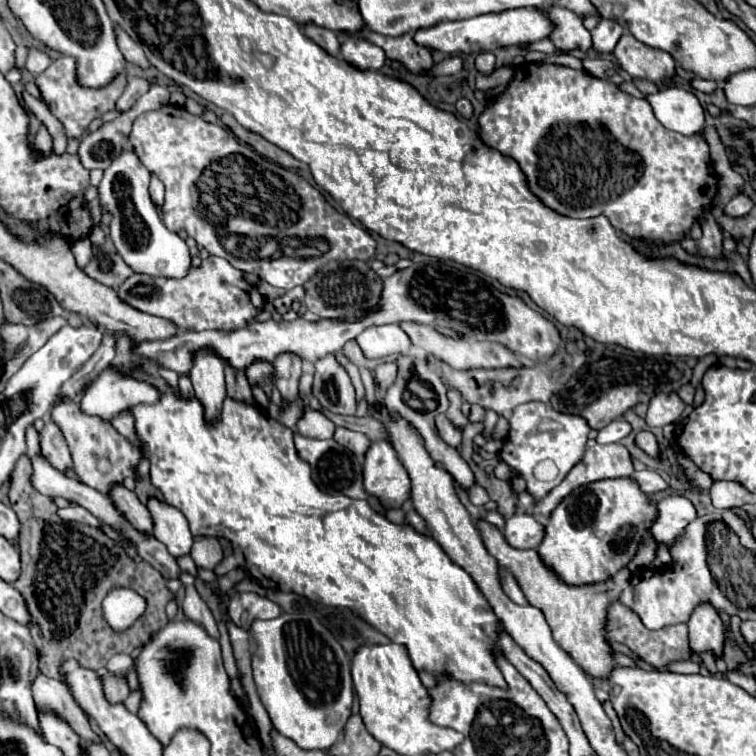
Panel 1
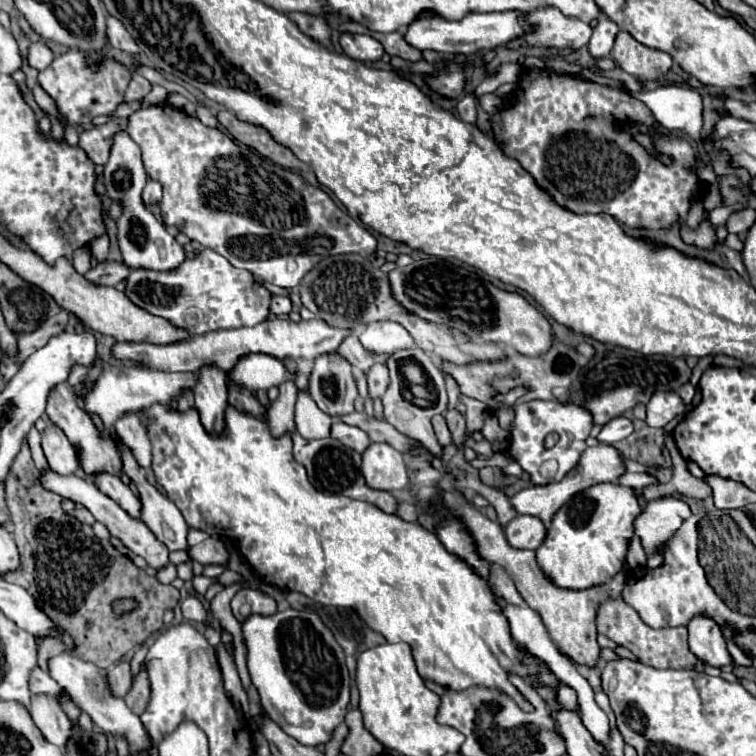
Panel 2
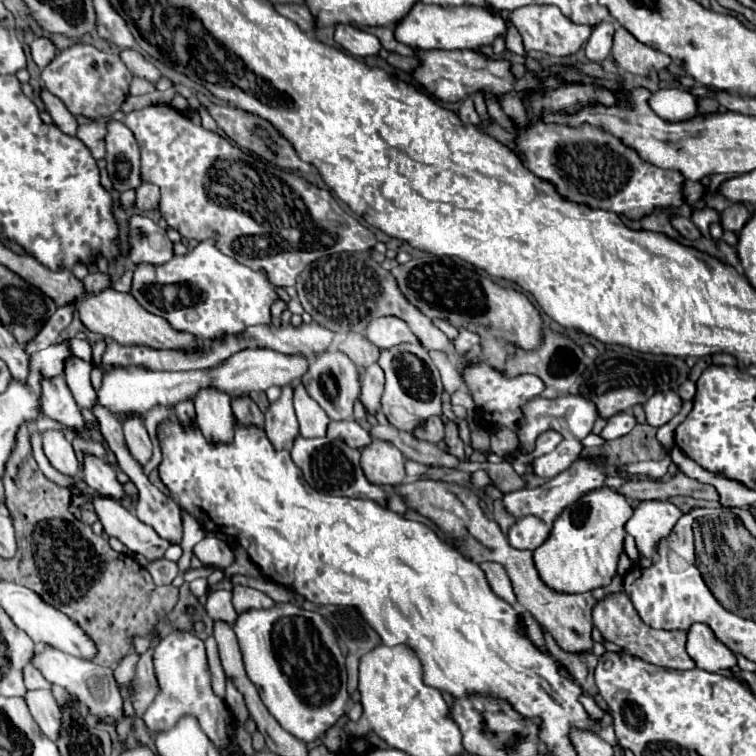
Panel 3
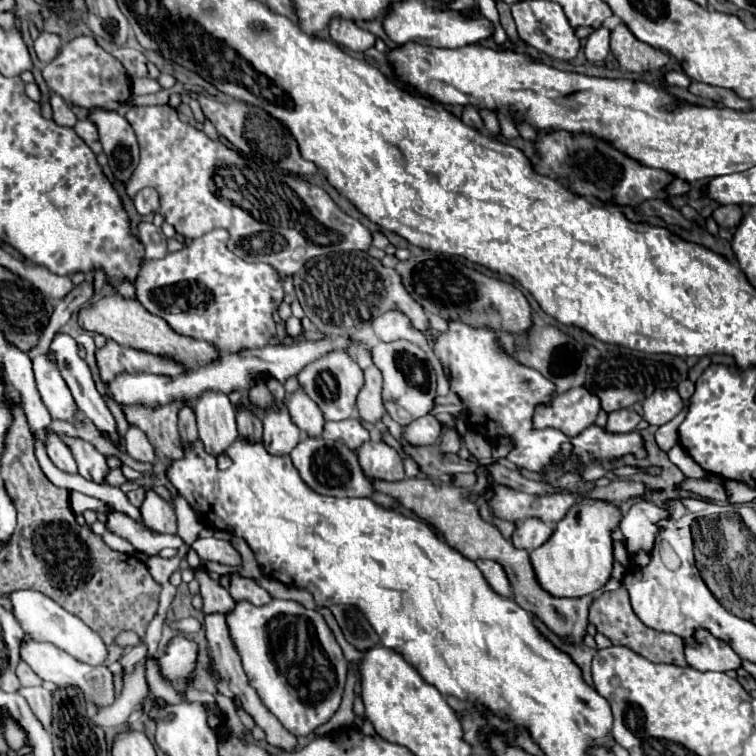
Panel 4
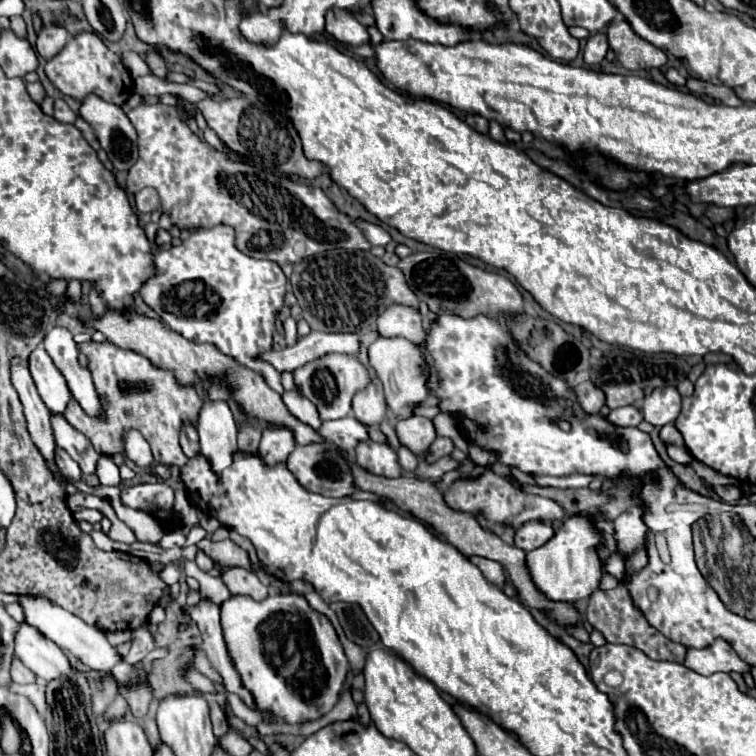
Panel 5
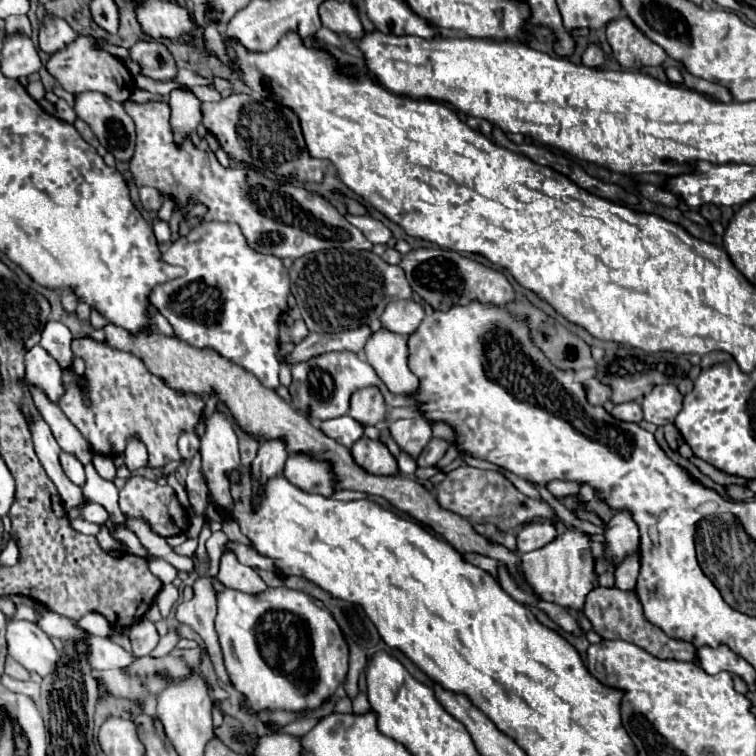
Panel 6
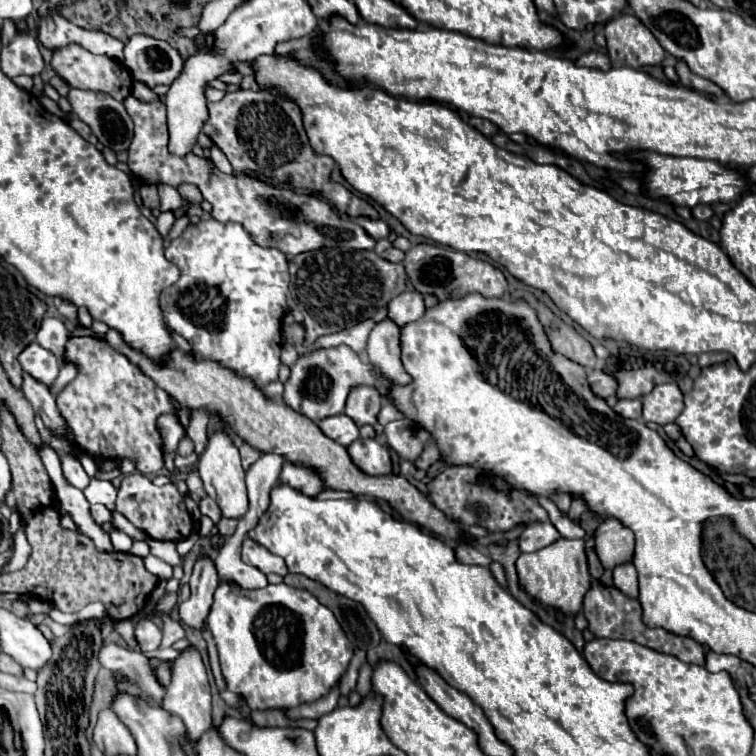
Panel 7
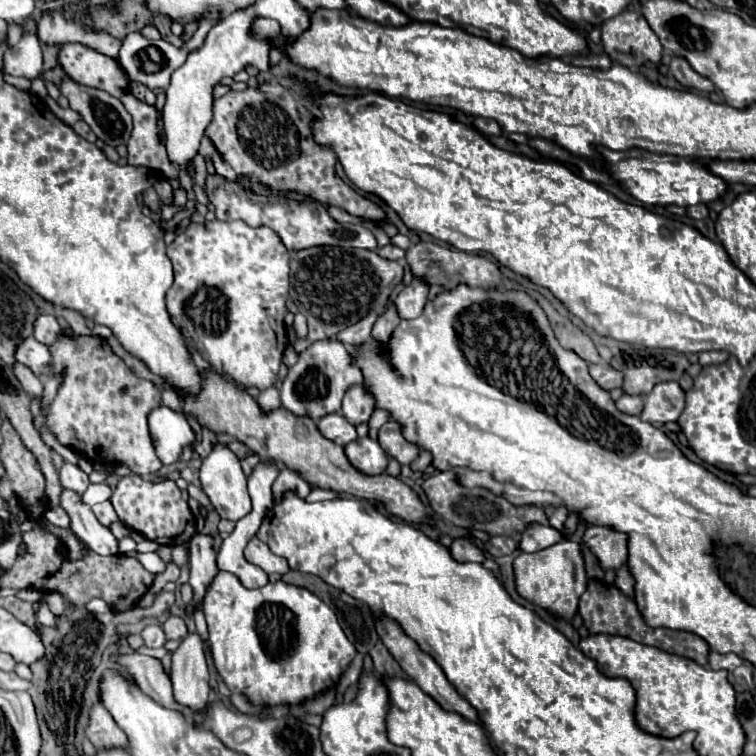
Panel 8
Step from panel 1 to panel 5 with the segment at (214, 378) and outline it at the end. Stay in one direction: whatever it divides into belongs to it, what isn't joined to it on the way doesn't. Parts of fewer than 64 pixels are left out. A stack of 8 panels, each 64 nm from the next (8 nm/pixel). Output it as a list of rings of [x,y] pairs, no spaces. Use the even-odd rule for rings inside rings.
[[[204,400],[196,430],[200,436],[200,454],[210,460],[212,472],[220,476],[224,468],[232,466],[234,452],[238,452],[238,430],[228,404],[222,400]]]

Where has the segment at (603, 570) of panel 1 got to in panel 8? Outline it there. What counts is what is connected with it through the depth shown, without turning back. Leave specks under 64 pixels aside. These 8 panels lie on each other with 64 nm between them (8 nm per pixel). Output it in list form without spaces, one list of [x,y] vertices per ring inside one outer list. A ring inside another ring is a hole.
[[[562,540],[534,554],[526,552],[518,554],[514,560],[514,576],[516,576],[516,590],[524,600],[548,610],[550,614],[562,620],[570,620],[576,614],[578,600],[586,590],[586,572],[580,554],[580,544],[572,540]]]

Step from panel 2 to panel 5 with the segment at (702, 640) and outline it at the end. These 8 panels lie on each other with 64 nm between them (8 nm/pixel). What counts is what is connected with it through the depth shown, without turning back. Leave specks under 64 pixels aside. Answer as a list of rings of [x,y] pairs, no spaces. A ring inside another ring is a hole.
[[[720,638],[712,646],[706,646],[702,650],[690,648],[684,664],[702,675],[716,672],[750,672],[750,666],[732,650],[732,646],[726,640]]]

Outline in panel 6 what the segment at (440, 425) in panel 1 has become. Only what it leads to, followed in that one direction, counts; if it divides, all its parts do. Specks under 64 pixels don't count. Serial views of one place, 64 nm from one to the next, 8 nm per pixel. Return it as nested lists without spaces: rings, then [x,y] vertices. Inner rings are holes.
[[[416,416],[412,420],[396,420],[388,424],[390,436],[398,444],[398,448],[412,458],[418,458],[428,440],[432,438],[432,428],[430,422],[424,420],[422,416]]]

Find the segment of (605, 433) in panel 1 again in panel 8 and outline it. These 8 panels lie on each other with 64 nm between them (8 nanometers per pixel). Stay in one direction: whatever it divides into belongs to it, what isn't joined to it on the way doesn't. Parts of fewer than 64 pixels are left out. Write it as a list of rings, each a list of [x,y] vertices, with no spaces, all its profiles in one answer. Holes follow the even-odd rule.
[[[624,394],[620,400],[616,400],[616,406],[618,406],[618,410],[622,410],[622,412],[626,412],[626,414],[638,416],[638,414],[642,412],[644,400],[642,400],[642,396],[630,396],[630,394]]]

